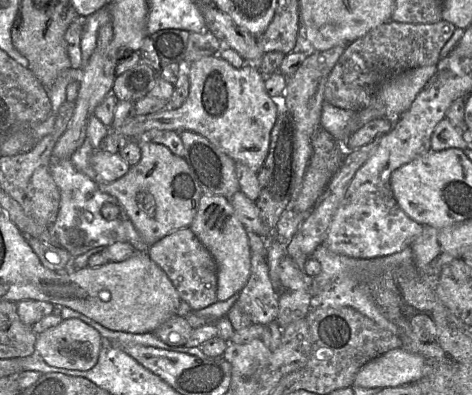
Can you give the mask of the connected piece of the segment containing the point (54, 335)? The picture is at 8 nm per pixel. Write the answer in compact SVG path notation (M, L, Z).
M76 318L62 320L57 326L43 331L38 334L35 342L35 352L47 365L79 371L86 371L95 366L102 347L103 338L100 333Z

